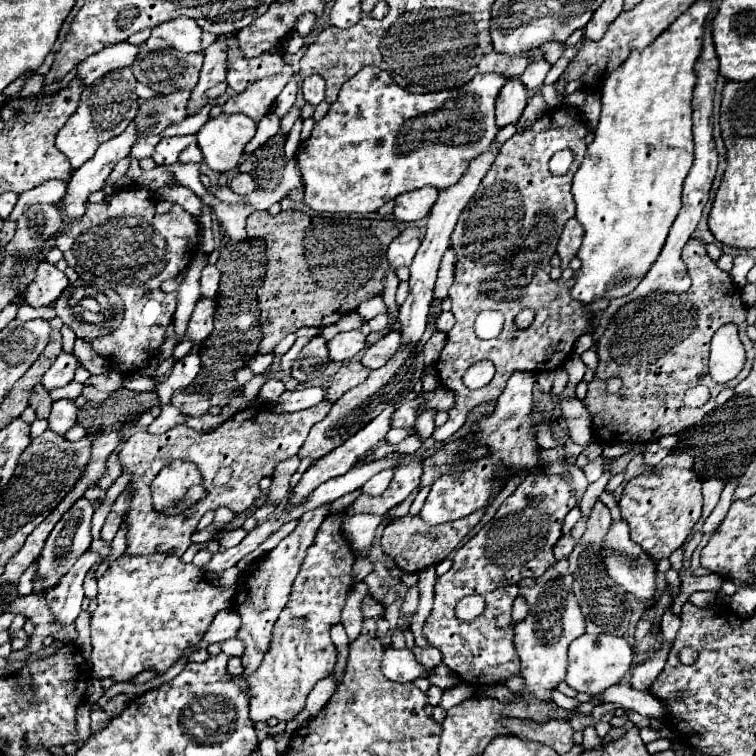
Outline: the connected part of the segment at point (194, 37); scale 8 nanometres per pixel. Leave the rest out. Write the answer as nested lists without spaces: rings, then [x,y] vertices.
[[[175,18],[151,30],[151,38],[139,48],[175,48],[179,52],[201,50],[201,26],[193,18]]]

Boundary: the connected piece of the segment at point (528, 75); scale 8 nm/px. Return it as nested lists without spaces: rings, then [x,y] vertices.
[[[547,60],[531,62],[531,64],[525,68],[525,72],[519,76],[519,80],[525,84],[527,90],[535,90],[537,86],[543,84],[543,80],[545,80],[549,68],[551,68],[551,64],[549,64]]]

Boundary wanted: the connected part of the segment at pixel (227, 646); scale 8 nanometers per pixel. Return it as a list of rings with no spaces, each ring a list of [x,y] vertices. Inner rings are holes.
[[[229,638],[229,640],[221,642],[221,648],[227,656],[241,656],[243,654],[243,644],[239,638]]]

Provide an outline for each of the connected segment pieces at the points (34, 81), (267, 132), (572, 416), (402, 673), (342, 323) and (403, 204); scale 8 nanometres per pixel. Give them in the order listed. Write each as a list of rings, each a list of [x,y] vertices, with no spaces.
[[[34,75],[31,78],[29,78],[22,91],[21,96],[22,98],[28,98],[29,96],[37,96],[37,94],[40,94],[44,86],[43,83],[43,76],[42,75]]]
[[[267,114],[257,122],[257,134],[251,138],[251,142],[245,146],[245,152],[253,152],[259,146],[263,146],[269,138],[273,138],[279,132],[279,118],[273,114]]]
[[[575,380],[567,384],[567,388],[563,390],[561,394],[561,412],[563,412],[563,418],[567,422],[567,428],[569,428],[569,434],[571,434],[571,440],[579,446],[587,446],[591,436],[593,436],[593,428],[591,428],[591,414],[587,410],[587,406],[575,398],[575,392],[571,392],[571,388],[575,388]]]
[[[395,648],[385,650],[381,670],[393,682],[413,682],[419,676],[429,676],[435,672],[435,668],[421,666],[411,650],[395,650]]]
[[[355,310],[355,312],[343,314],[335,326],[339,328],[339,332],[343,332],[343,330],[357,330],[357,328],[361,328],[361,324],[363,324],[363,318],[361,318],[361,314]]]
[[[417,188],[413,192],[405,192],[403,196],[395,198],[395,210],[393,216],[401,222],[415,222],[429,214],[431,206],[437,200],[439,190],[437,188]]]

